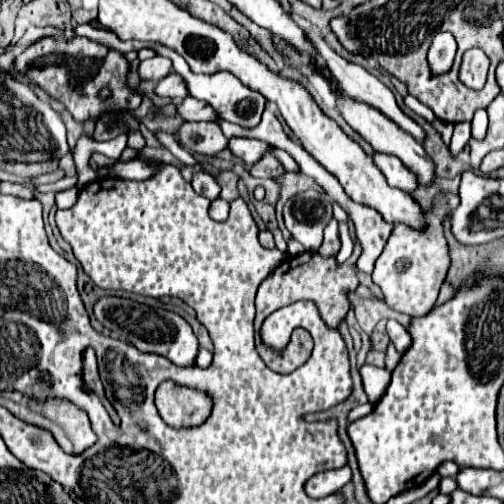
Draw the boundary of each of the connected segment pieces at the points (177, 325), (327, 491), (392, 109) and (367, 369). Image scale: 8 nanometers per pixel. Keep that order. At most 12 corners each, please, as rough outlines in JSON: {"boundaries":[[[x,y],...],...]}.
{"boundaries":[[[104,296],[94,314],[112,336],[176,366],[198,340],[176,312]],[[348,466],[318,472],[304,484],[310,498],[334,494],[350,482]],[[314,30],[308,42],[354,100],[384,112],[418,142],[426,132],[396,104],[392,90],[338,56]],[[360,368],[364,392],[376,404],[390,384],[386,368]]]}

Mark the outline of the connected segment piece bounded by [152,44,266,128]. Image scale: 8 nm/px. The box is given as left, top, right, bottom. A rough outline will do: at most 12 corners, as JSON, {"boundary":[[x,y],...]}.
{"boundary":[[160,44],[188,94],[212,104],[216,114],[254,128],[266,98],[230,72],[192,74],[182,56]]}

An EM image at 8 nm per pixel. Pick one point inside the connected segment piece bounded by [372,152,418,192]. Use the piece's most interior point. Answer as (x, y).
(397, 174)

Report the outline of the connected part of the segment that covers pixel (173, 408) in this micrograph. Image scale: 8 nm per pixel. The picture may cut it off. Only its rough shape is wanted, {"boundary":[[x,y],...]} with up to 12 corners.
{"boundary":[[162,382],[154,404],[172,428],[202,424],[212,410],[204,392]]}

